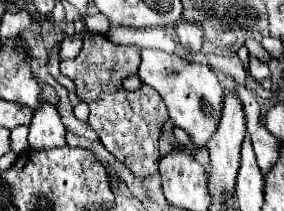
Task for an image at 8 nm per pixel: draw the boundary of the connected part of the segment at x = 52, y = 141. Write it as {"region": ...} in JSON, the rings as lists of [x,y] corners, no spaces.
{"region":[[[40,102],[38,108],[34,108],[34,118],[30,122],[30,148],[42,150],[42,148],[62,148],[66,144],[64,140],[66,128],[58,116],[58,110],[50,106],[48,102]]]}

